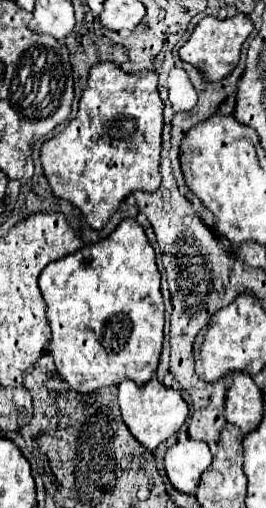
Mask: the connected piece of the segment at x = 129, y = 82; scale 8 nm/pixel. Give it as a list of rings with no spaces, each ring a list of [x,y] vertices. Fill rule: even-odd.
[[[99,62],[91,68],[87,86],[79,100],[77,116],[69,126],[47,140],[41,146],[39,160],[43,172],[55,196],[69,200],[73,206],[81,208],[87,224],[101,230],[109,218],[117,212],[119,204],[127,194],[143,190],[155,192],[161,184],[159,160],[161,160],[161,130],[163,130],[163,104],[157,92],[157,74],[147,70],[145,74],[125,74],[113,62]]]

